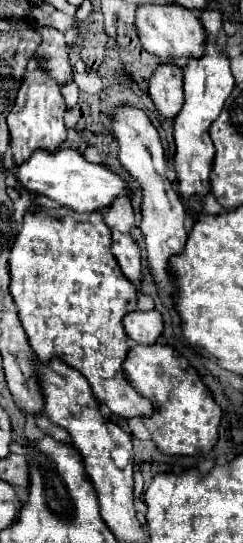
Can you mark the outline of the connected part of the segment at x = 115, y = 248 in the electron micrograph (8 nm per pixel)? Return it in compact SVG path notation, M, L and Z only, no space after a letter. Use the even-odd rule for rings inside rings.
M112 230L112 254L118 260L124 276L128 280L140 280L142 272L142 254L130 234Z

